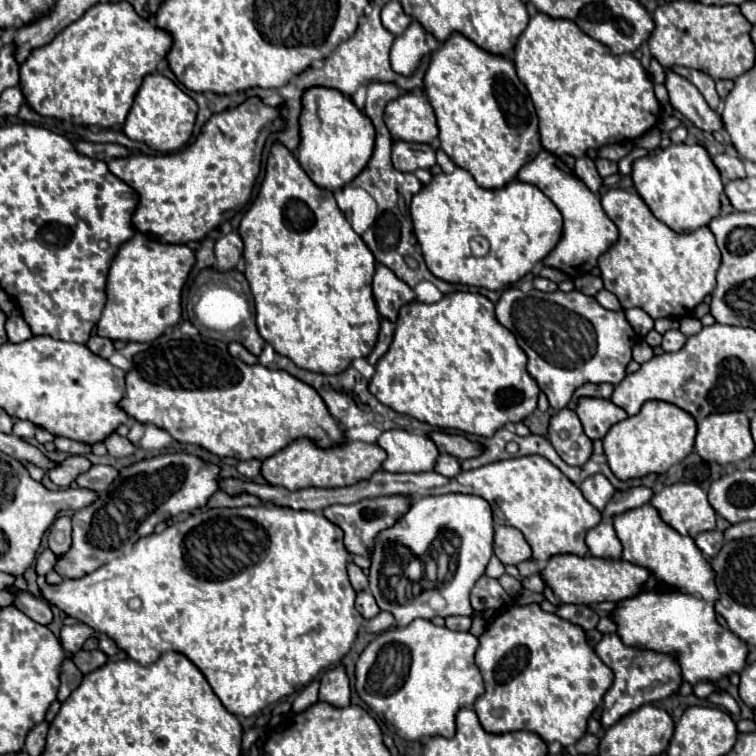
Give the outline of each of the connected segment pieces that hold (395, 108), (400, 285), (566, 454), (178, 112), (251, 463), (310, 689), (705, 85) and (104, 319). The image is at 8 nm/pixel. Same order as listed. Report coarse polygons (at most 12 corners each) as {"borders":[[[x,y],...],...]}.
{"borders":[[[407,92],[385,108],[393,138],[433,142],[439,134],[425,94]],[[383,264],[373,276],[381,318],[395,322],[399,308],[415,300],[409,284]],[[563,408],[549,440],[571,466],[591,458],[593,444],[577,414]],[[145,76],[123,132],[157,152],[191,138],[195,100]],[[259,460],[237,464],[239,474],[255,478],[261,474]],[[313,680],[293,702],[303,712],[319,700],[319,682]],[[671,66],[675,74],[687,78],[703,94],[707,104],[715,110],[719,96],[709,74]],[[137,232],[107,274],[97,334],[153,342],[181,320],[185,244]]]}

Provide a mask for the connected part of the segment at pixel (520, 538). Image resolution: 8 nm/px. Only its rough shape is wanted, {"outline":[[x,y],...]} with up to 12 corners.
{"outline":[[495,526],[493,550],[503,564],[533,560],[525,536]]}

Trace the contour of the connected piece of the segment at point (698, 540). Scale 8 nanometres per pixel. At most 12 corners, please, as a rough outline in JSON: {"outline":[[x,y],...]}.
{"outline":[[719,530],[695,536],[697,548],[707,556],[715,556],[723,546]]}

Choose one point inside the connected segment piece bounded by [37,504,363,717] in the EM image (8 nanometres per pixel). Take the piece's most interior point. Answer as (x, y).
(257, 598)

